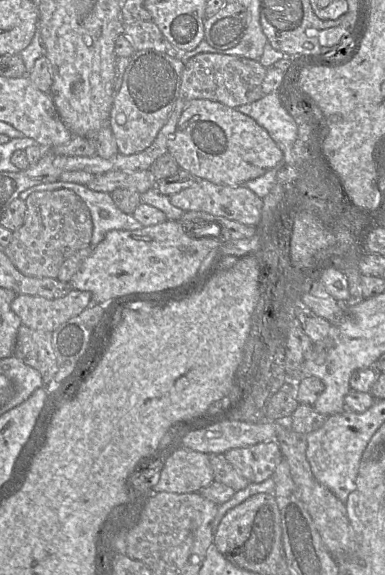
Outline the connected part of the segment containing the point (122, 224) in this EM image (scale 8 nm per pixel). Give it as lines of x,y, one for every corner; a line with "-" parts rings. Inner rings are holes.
63,181
42,183
21,192
19,198
25,201
34,192
58,189
72,190
88,207
93,223
93,233
90,242
90,246
93,249
111,230
133,231
143,228
142,224
133,215
125,214
115,205
110,193
92,191
86,185

